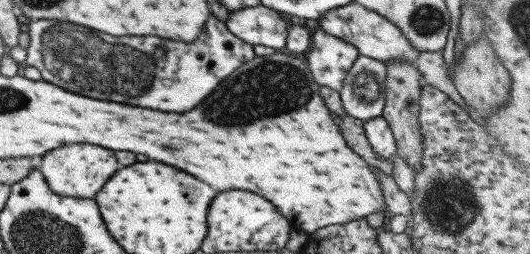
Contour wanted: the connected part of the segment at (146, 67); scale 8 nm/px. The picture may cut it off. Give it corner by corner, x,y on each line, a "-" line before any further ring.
214,16
208,18
208,26
202,28
202,34
190,44
176,42
176,40
162,40
158,36
114,36
114,44
112,44
106,42
100,32
94,32
86,26
45,19
30,20
28,23
30,46
27,49
25,62
27,66
38,68
43,81
80,96
132,104
132,106
142,106
162,112
186,112
194,108
210,92
214,92
218,84
228,78
236,68
240,68
242,64
255,57
253,46
226,30
226,24
222,24

